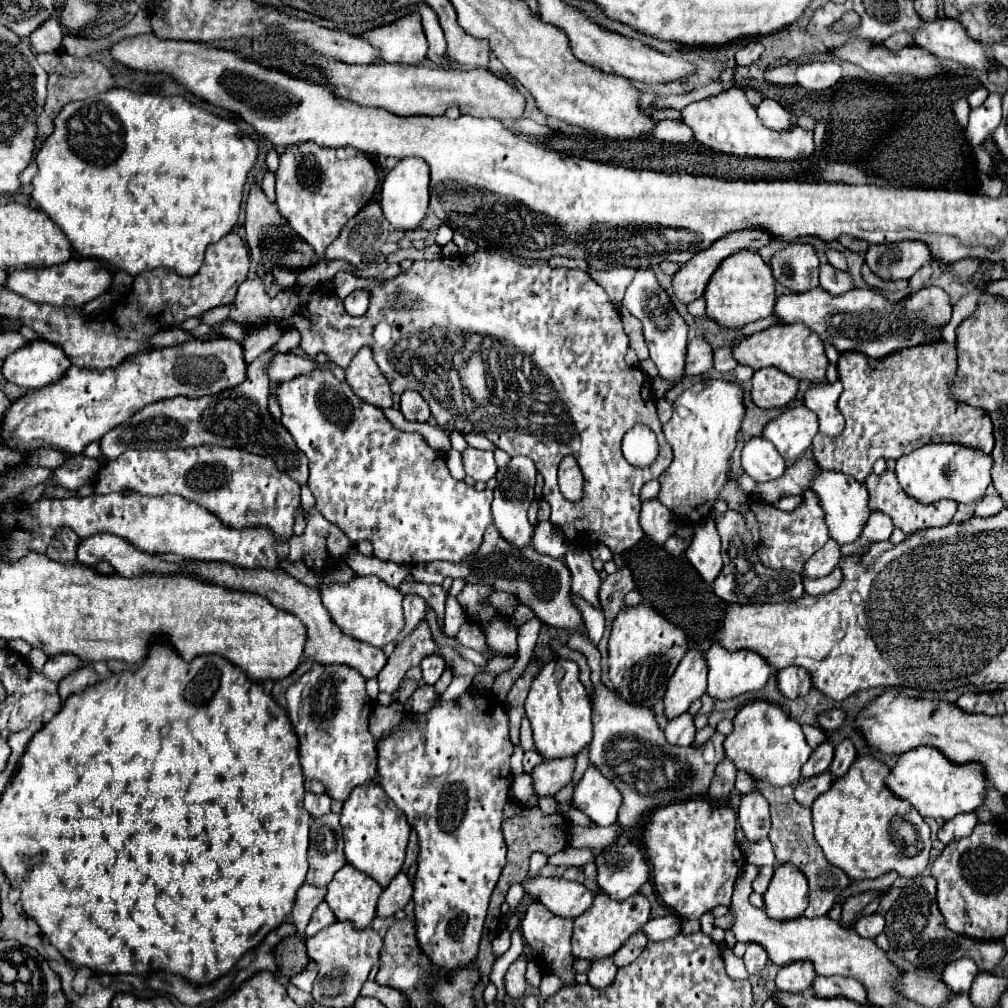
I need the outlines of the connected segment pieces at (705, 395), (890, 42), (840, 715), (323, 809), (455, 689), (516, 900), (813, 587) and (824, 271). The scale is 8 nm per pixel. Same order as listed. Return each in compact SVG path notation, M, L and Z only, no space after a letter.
M705 379L685 389L673 403L673 415L663 425L665 439L673 447L673 463L661 475L657 499L679 519L699 523L711 515L719 491L729 473L729 457L735 449L735 437L741 427L743 391L721 379Z
M895 33L895 35L891 35L883 45L885 45L887 49L891 49L891 51L899 51L899 49L903 49L903 47L909 47L911 41L913 41L913 39L911 39L907 33Z
M841 709L821 711L821 713L819 713L819 717L817 717L817 721L819 721L821 729L825 729L825 731L835 731L835 729L839 729L839 727L841 727L841 723L843 723L843 719L845 719L845 713L843 713Z
M311 791L305 793L305 809L309 811L311 817L321 817L321 815L329 813L331 811L329 805L331 805L331 797L327 797L323 793L317 795L317 793L311 793Z
M455 677L444 694L439 698L444 701L452 701L458 698L464 691L466 691L464 681Z
M513 885L509 891L507 891L507 903L509 903L509 907L511 909L515 909L519 903L521 903L521 899L523 899L523 887L521 885Z
M835 569L833 573L829 573L827 577L821 577L821 579L803 579L805 593L809 593L809 595L825 595L825 593L833 591L835 587L839 587L841 579L843 579L841 569Z
M825 263L819 267L819 285L831 295L843 295L853 289L853 279L847 271L837 271L833 265Z

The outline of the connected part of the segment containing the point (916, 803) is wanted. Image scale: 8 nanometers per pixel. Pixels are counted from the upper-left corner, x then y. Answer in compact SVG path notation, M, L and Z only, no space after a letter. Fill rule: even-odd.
M917 747L903 753L885 779L895 797L909 801L923 817L953 819L957 813L969 813L981 805L987 779L979 765L955 765L933 747Z

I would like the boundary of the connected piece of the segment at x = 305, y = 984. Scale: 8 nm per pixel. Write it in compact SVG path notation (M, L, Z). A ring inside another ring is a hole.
M309 961L307 967L305 967L301 973L297 973L297 975L291 977L291 983L293 983L297 989L303 989L303 991L311 993L311 987L313 987L315 977L317 977L317 965L315 965L313 961Z

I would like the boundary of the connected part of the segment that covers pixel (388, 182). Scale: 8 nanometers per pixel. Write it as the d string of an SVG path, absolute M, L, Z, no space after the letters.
M419 157L399 161L381 185L381 207L385 219L395 229L415 229L421 225L429 207L429 165Z

